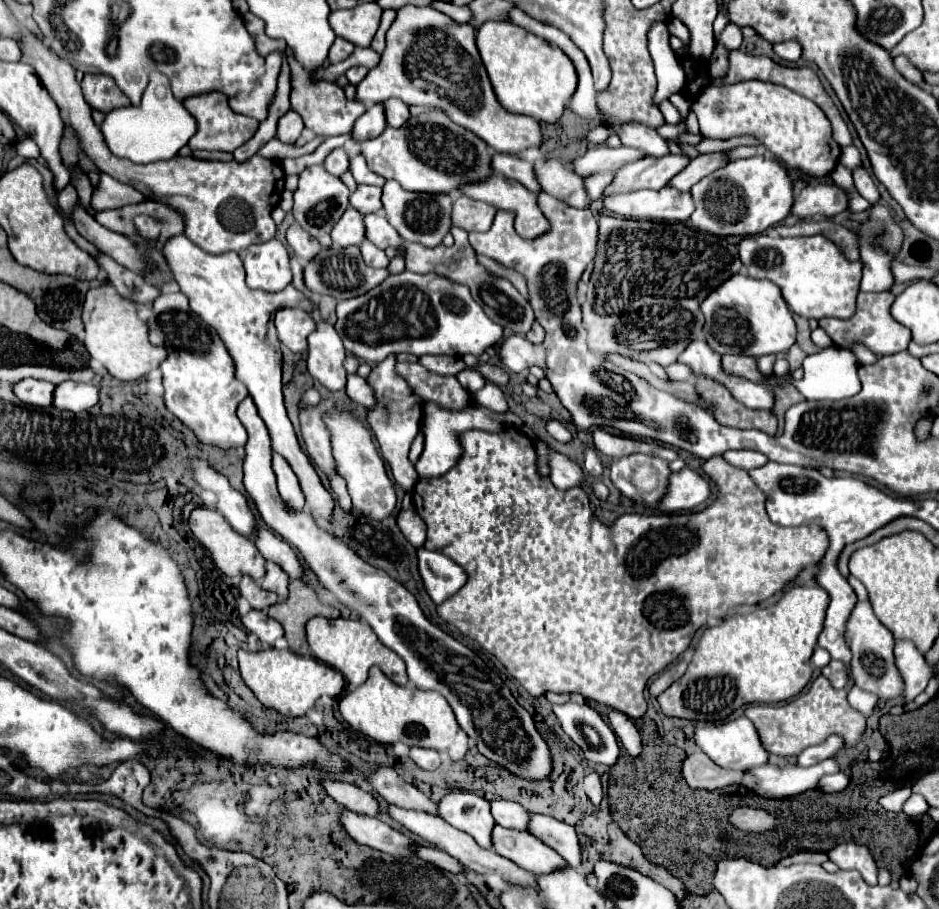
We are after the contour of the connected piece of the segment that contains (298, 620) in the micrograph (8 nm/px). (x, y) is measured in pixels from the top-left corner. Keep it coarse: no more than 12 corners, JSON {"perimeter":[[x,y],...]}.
{"perimeter":[[290,581],[288,599],[268,615],[284,627],[290,649],[308,655],[304,631],[316,615],[336,619],[340,611],[322,605],[314,589]]}

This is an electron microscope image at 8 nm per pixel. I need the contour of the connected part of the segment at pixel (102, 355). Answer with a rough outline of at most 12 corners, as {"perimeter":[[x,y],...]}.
{"perimeter":[[106,283],[82,309],[84,347],[120,381],[166,359]]}

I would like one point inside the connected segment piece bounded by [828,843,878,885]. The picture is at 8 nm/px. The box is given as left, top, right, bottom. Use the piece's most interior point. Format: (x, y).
(848, 856)

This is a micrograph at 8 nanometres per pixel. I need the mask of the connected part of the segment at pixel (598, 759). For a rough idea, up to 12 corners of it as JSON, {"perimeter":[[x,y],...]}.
{"perimeter":[[554,705],[564,733],[588,761],[618,761],[616,735],[592,707]]}

